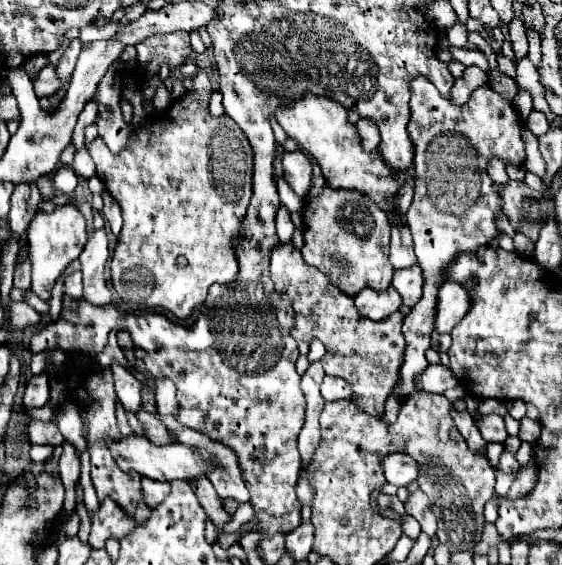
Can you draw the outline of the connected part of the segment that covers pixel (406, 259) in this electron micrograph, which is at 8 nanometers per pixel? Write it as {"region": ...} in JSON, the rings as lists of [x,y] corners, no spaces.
{"region":[[[406,225],[392,227],[392,239],[390,239],[390,263],[400,267],[410,267],[416,263],[416,255],[412,251],[412,235]]]}

